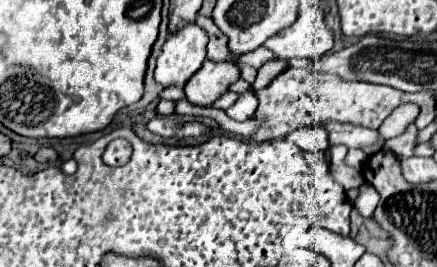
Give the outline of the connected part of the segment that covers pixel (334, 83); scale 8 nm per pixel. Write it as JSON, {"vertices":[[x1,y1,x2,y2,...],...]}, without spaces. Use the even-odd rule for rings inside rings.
{"vertices":[[289,67,281,75,277,75,267,87,255,91,259,99,259,109,255,117,263,119,261,129,253,135,255,141,271,141,283,139,291,131,315,123,325,121,339,121,339,123,353,123,369,129,377,129,395,107,401,103,409,103,413,97,411,93,403,93,399,89,375,83,361,83,361,81,345,81,341,77,325,75,325,73,311,73,301,77,301,69]]}

